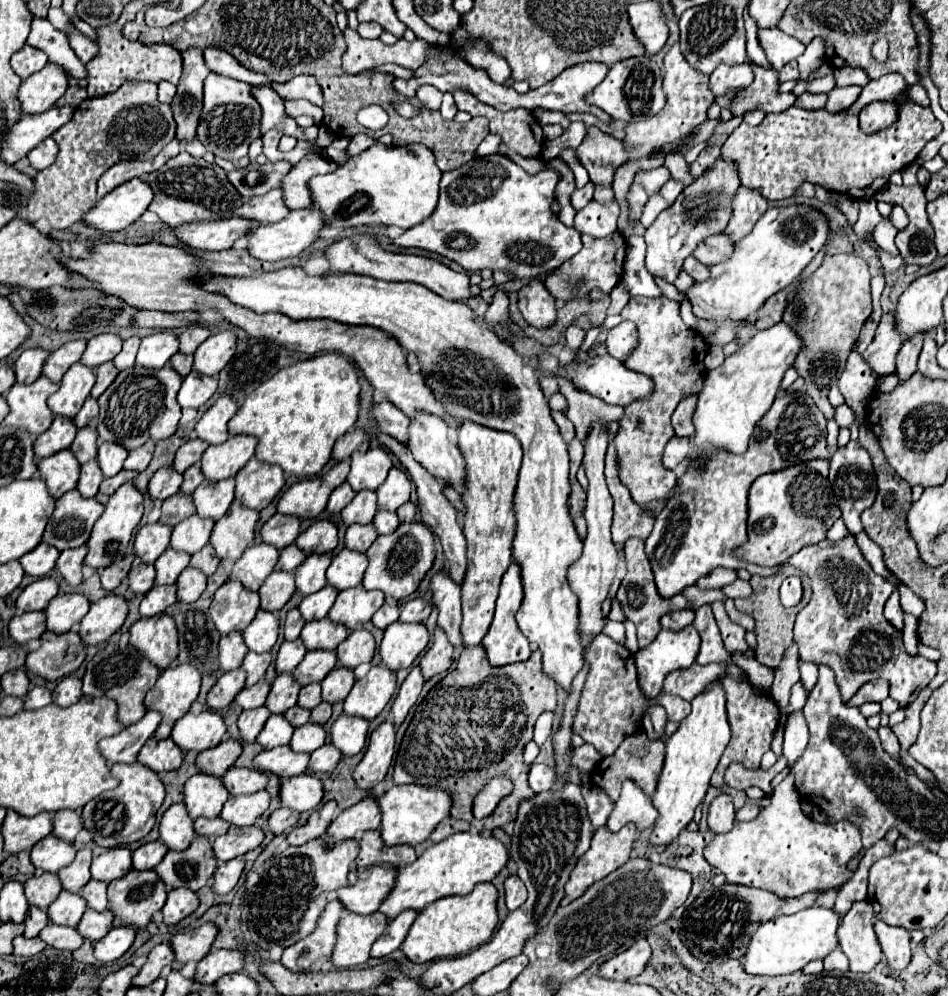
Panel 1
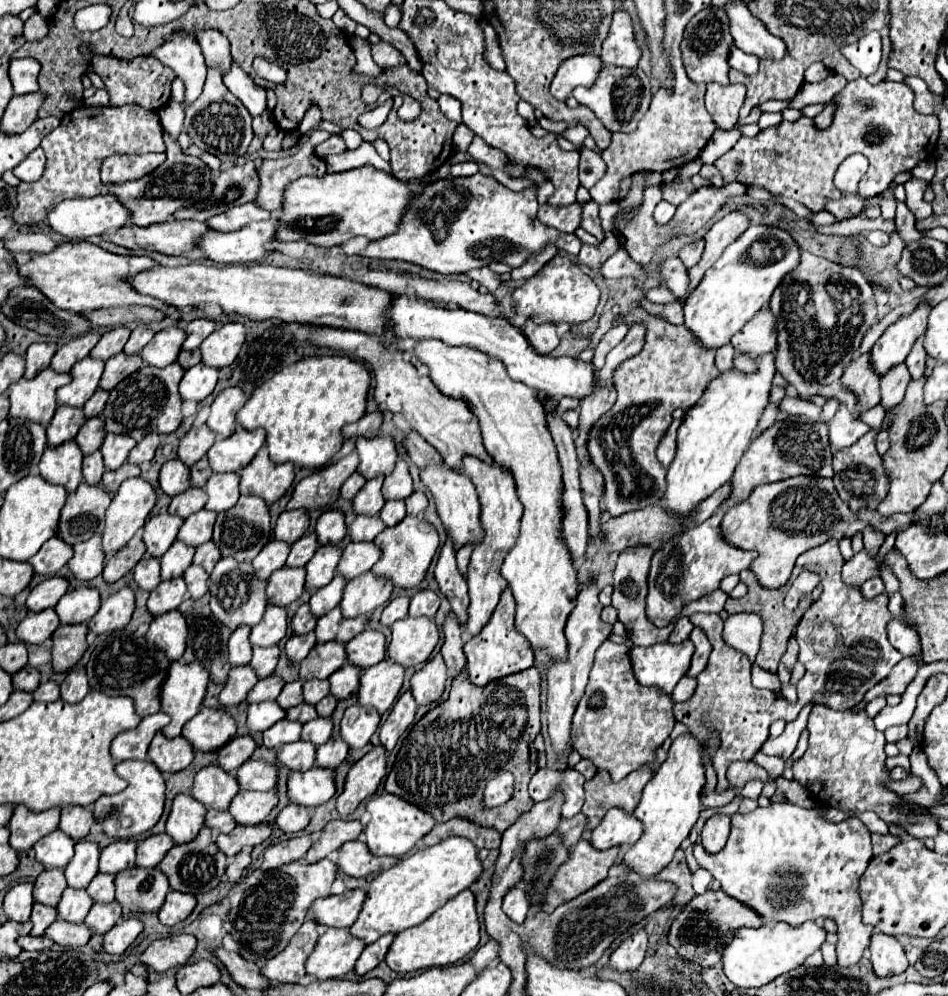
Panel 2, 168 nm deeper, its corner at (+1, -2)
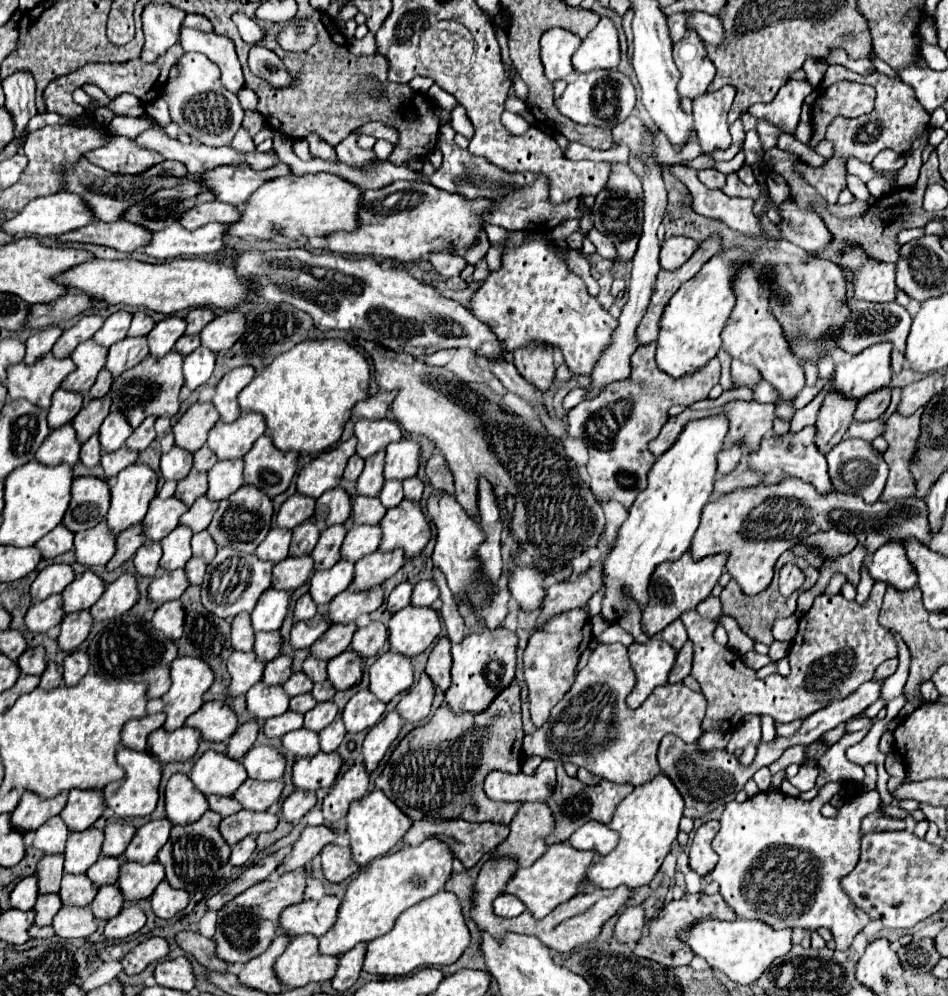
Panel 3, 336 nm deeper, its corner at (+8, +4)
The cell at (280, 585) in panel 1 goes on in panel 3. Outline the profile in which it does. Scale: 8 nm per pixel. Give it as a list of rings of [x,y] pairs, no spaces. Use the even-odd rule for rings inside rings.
[[[288,556],[286,560],[282,560],[274,566],[272,588],[284,590],[284,592],[294,592],[296,588],[300,588],[306,582],[306,578],[312,570],[314,570],[314,566],[312,566],[310,556],[300,556],[300,558]]]

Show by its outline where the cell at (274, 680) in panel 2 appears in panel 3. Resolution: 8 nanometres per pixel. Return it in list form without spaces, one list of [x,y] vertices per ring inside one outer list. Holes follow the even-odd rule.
[[[278,656],[266,664],[264,674],[262,674],[262,682],[270,684],[270,686],[278,686],[278,684],[284,684],[290,678],[290,674],[292,674],[292,658]]]

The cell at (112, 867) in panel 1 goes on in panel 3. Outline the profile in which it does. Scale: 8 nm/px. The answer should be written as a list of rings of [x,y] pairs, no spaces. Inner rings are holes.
[[[108,824],[104,834],[106,834],[106,838],[102,844],[102,854],[104,856],[122,856],[134,836],[134,828],[128,824]]]

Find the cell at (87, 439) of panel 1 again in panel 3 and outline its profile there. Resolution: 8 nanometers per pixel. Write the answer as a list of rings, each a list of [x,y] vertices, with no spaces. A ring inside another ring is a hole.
[[[102,398],[88,402],[88,404],[76,414],[76,418],[72,420],[72,426],[74,426],[76,434],[78,434],[78,440],[80,440],[80,442],[86,442],[90,436],[98,434],[100,424],[104,422],[104,418],[106,418],[108,414],[110,414],[110,406],[108,406]]]

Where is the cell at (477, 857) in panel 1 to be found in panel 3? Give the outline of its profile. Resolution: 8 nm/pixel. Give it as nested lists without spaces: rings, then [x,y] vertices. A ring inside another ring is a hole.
[[[428,838],[420,846],[402,846],[398,852],[376,858],[350,882],[336,924],[320,938],[320,952],[342,956],[358,942],[370,942],[390,932],[404,910],[444,888],[452,874],[452,862],[452,850],[438,838]]]

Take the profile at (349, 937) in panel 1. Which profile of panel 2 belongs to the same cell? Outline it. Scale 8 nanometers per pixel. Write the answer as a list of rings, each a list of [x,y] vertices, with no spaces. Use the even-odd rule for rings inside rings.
[[[325,930],[305,962],[307,974],[317,980],[329,980],[351,972],[365,948],[357,940],[359,938],[353,940],[347,930]]]

